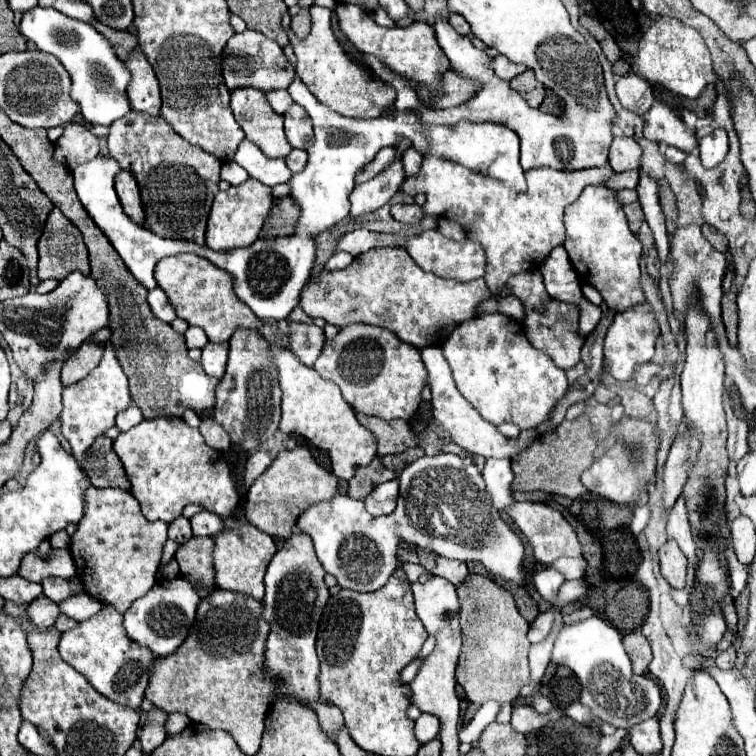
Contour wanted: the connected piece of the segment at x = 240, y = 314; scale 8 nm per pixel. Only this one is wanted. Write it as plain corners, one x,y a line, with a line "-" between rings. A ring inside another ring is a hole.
180,253
174,257
164,257
154,271
158,287
168,293
176,313
180,319
186,319
190,325
202,327
208,335
210,343
228,341
236,329
260,329
264,323
254,315
254,311
236,299
234,279
228,271
214,267
204,257
196,257
194,253

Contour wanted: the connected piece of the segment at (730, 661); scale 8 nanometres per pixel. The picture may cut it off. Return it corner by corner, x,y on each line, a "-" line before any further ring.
734,645
730,649
726,649
726,651
722,651
722,653
716,655
716,665
720,669
724,669
724,671
732,669
734,663
736,663
736,649
734,649

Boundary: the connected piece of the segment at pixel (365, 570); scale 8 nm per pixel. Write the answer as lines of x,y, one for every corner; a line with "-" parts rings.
336,495
332,501
318,503
316,507
304,511
304,515
298,519
298,527
314,539
316,555
326,573
330,573
325,575
324,581
331,587
331,596
338,594
341,587
358,593
380,589
398,567
400,543
420,543
420,531
416,531
416,527
408,523
408,515
404,515
404,499
398,499
394,513
372,517
366,513
362,501
356,501
348,495

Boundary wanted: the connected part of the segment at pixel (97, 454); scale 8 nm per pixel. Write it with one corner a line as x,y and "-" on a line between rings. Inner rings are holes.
100,435
88,449
84,471
94,487
118,487
130,491
130,481
126,477
124,465
112,449
112,441

